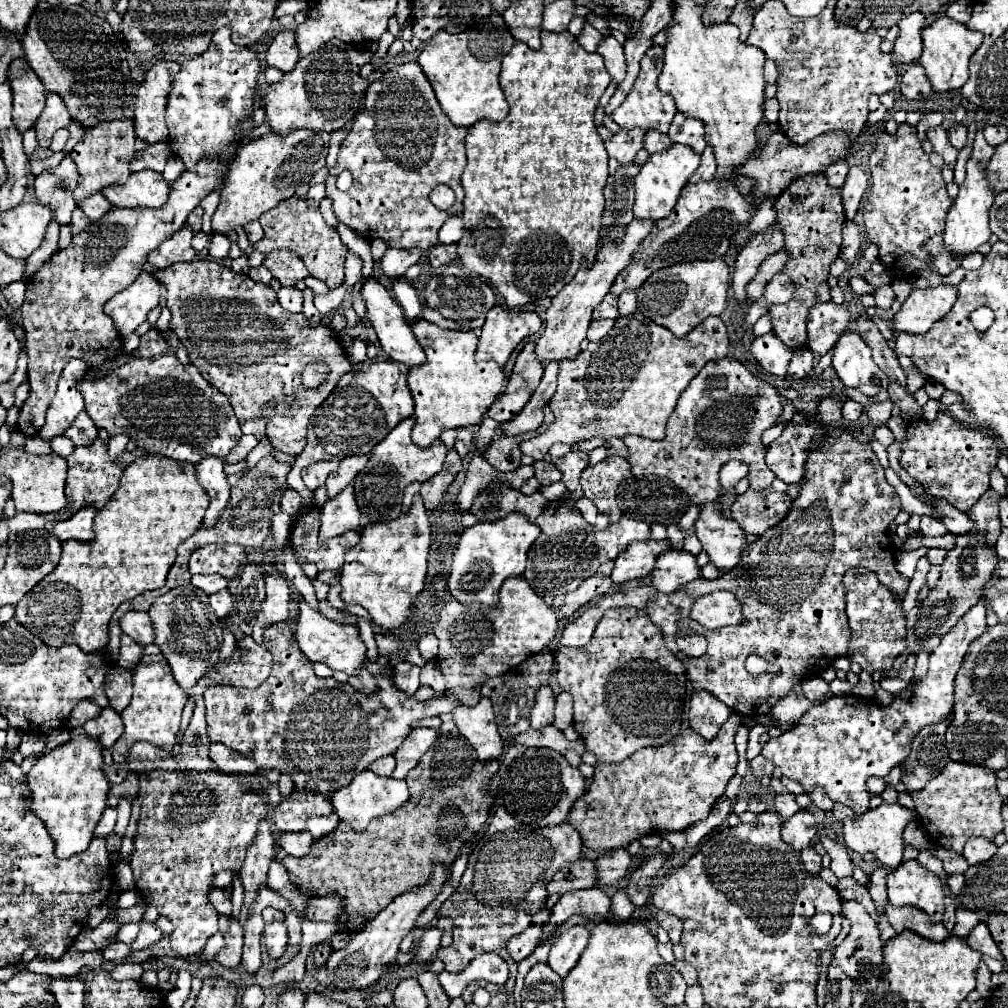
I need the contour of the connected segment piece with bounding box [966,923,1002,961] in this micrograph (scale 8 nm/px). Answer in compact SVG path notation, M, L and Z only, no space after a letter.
M978 923L978 925L970 931L970 935L966 937L966 943L968 943L972 949L976 949L976 951L980 951L980 953L984 953L984 955L990 955L990 957L1002 961L1002 953L1000 953L1000 949L998 949L996 941L992 939L992 935L990 935L986 923Z

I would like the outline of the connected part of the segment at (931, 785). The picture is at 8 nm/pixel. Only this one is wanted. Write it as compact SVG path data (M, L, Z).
M948 761L938 777L928 781L928 785L920 793L912 793L912 799L928 835L938 845L954 853L962 853L970 837L980 835L986 839L994 839L1004 829L1002 807L1006 801L996 789L994 771L980 765Z

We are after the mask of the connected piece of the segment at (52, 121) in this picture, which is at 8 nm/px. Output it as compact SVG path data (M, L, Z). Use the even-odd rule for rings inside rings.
M48 93L46 95L46 107L44 107L44 111L40 113L40 117L34 123L38 145L48 149L52 135L62 127L68 127L70 121L72 119L70 119L70 113L68 113L62 97L56 95L56 93Z

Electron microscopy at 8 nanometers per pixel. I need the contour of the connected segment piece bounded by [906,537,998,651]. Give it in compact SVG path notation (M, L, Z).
M958 537L956 547L952 551L948 551L946 561L940 565L942 575L938 579L938 583L930 589L928 597L918 603L910 613L908 613L908 627L912 627L912 631L920 631L920 627L926 627L926 631L940 631L940 635L924 635L922 639L908 639L908 647L912 651L916 649L928 649L934 651L936 645L940 643L940 639L956 625L956 621L970 609L974 607L980 597L982 597L982 585L992 577L992 571L996 567L998 557L992 557L992 553L988 553L988 549L984 549L984 545L980 545L980 537Z

